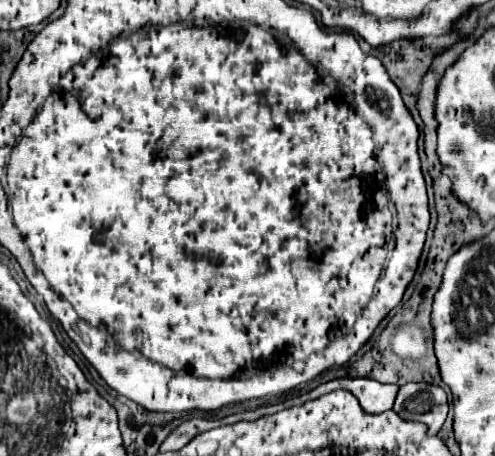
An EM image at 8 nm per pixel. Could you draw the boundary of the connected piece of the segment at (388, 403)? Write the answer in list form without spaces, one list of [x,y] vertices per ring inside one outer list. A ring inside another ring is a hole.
[[[334,379],[334,381],[328,381],[320,387],[316,387],[314,391],[308,393],[308,399],[316,399],[320,395],[326,395],[334,389],[348,389],[352,391],[362,409],[366,413],[384,413],[384,411],[390,411],[394,401],[396,401],[396,393],[398,393],[398,385],[386,385],[386,383],[380,383],[380,381],[374,381],[374,379]]]

